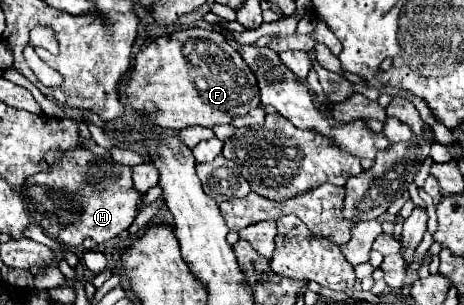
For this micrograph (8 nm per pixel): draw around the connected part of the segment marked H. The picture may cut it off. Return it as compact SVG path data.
M83 146L65 152L47 152L43 160L49 164L49 170L29 176L21 186L21 198L25 200L25 210L31 220L39 224L49 238L65 246L79 246L85 238L93 238L97 244L103 244L133 224L145 194L135 190L131 166L121 166L115 160L107 162L103 156L97 156Z

